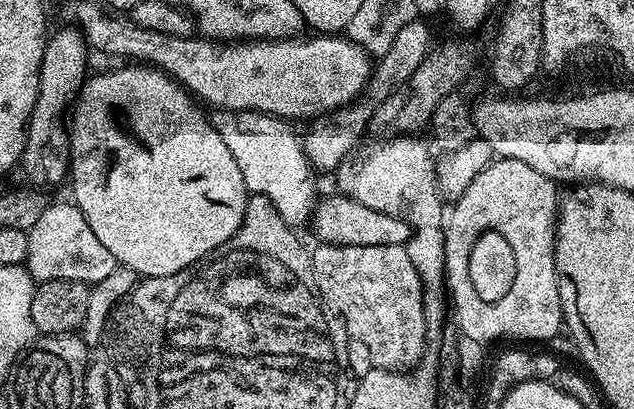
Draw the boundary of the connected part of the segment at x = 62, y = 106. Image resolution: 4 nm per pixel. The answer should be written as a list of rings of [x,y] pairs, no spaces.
[[[73,26],[59,27],[59,32],[49,37],[44,50],[44,58],[40,62],[38,75],[38,93],[36,106],[32,106],[30,121],[26,124],[26,145],[22,151],[20,169],[27,185],[38,190],[51,190],[68,176],[68,160],[58,153],[57,144],[64,140],[64,117],[77,97],[78,89],[86,80],[86,52],[88,45],[81,32]]]

